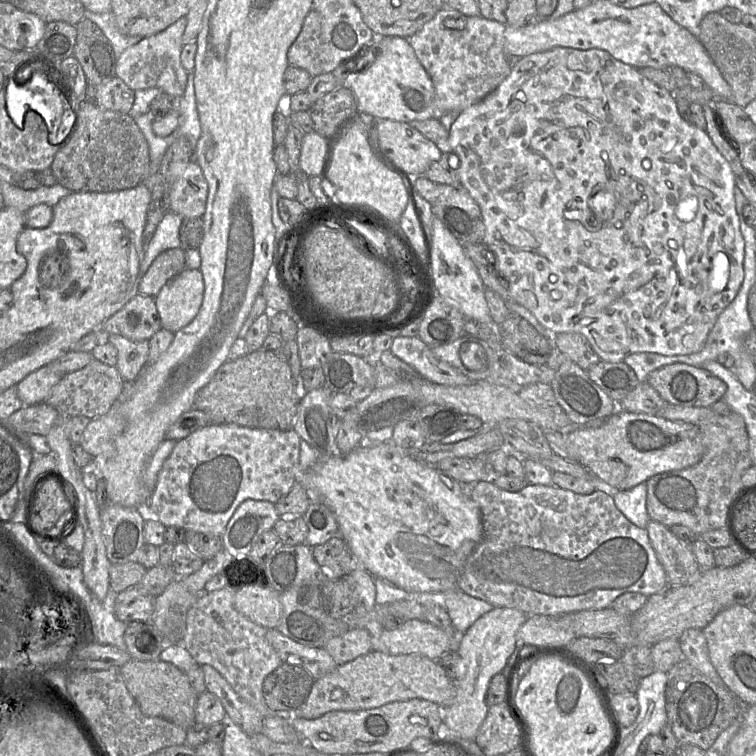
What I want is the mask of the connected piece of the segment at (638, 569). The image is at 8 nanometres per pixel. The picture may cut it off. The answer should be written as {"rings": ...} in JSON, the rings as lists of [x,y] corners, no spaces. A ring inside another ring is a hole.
{"rings":[[[479,481],[470,490],[471,499],[478,505],[483,526],[483,539],[475,547],[463,566],[457,588],[464,593],[484,600],[493,607],[514,608],[522,611],[527,616],[561,616],[583,610],[605,609],[624,593],[640,593],[648,598],[664,591],[668,587],[667,578],[662,565],[658,562],[646,529],[639,528],[631,523],[616,507],[612,493],[595,490],[588,495],[574,493],[554,485],[527,485],[518,492],[508,492],[498,488],[494,483]]]}

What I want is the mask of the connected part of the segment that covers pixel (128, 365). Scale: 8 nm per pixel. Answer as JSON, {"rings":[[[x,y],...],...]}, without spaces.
{"rings":[[[110,334],[111,343],[118,352],[117,369],[126,384],[132,383],[149,363],[149,341],[133,341],[121,335]]]}

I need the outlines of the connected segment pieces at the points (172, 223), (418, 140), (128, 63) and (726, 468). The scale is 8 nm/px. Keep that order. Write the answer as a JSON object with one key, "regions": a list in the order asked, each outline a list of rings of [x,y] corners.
{"regions":[[[[166,211],[152,239],[146,245],[144,259],[141,264],[142,276],[145,275],[151,264],[163,251],[181,247],[180,228],[182,219],[180,215]]],[[[371,119],[382,155],[413,177],[424,175],[442,152],[434,142],[407,122]]],[[[183,16],[165,30],[144,37],[140,42],[124,50],[116,59],[116,77],[132,90],[159,88],[174,100],[181,98],[185,92],[188,72],[181,64],[180,56],[183,48],[182,36],[187,26],[187,18]]],[[[669,403],[658,412],[657,417],[697,426],[702,435],[704,454],[699,463],[692,467],[657,474],[646,481],[646,508],[650,519],[668,528],[674,525],[685,526],[698,537],[711,530],[726,529],[729,503],[737,491],[749,486],[743,486],[741,479],[744,472],[753,465],[750,455],[749,438],[743,418],[733,411],[727,415],[720,415],[711,408],[682,407]]]]}

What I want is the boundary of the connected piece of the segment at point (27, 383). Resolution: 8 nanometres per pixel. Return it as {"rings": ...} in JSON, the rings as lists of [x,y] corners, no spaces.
{"rings":[[[52,363],[28,374],[17,385],[17,394],[25,405],[44,402],[51,390],[62,379],[63,374],[52,369]]]}

